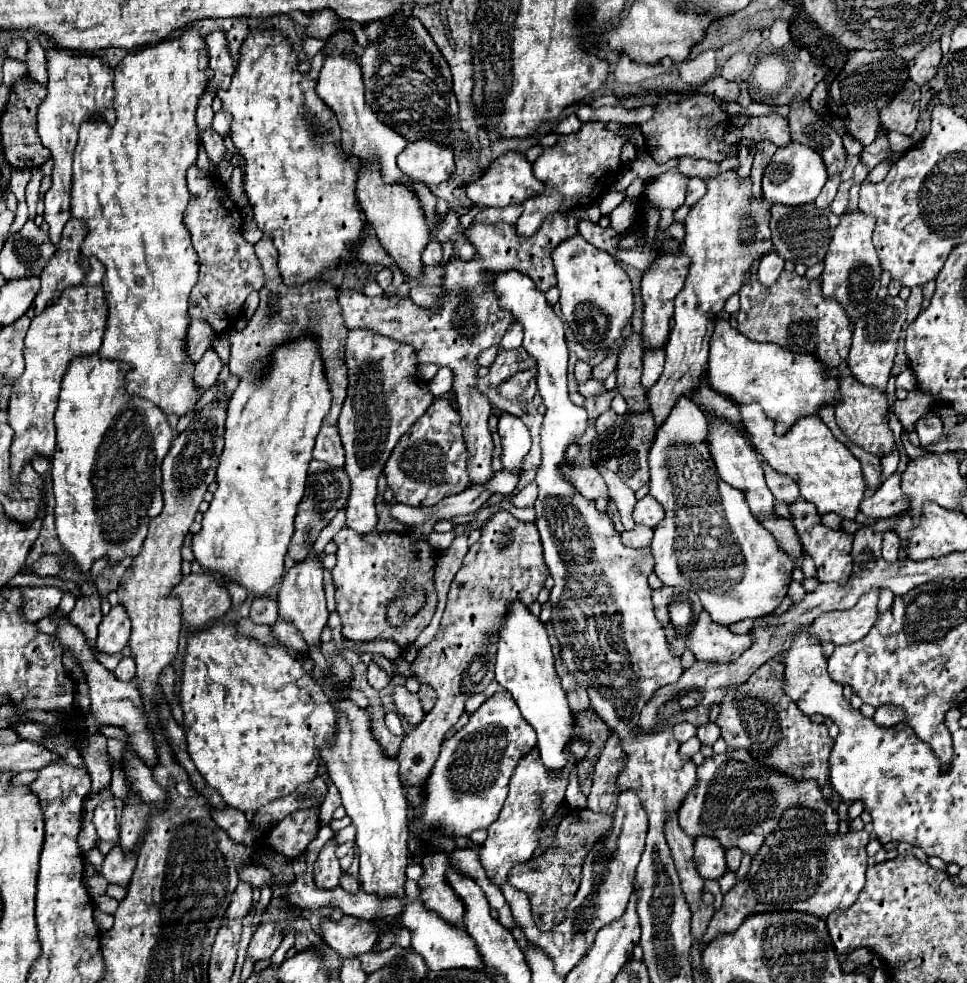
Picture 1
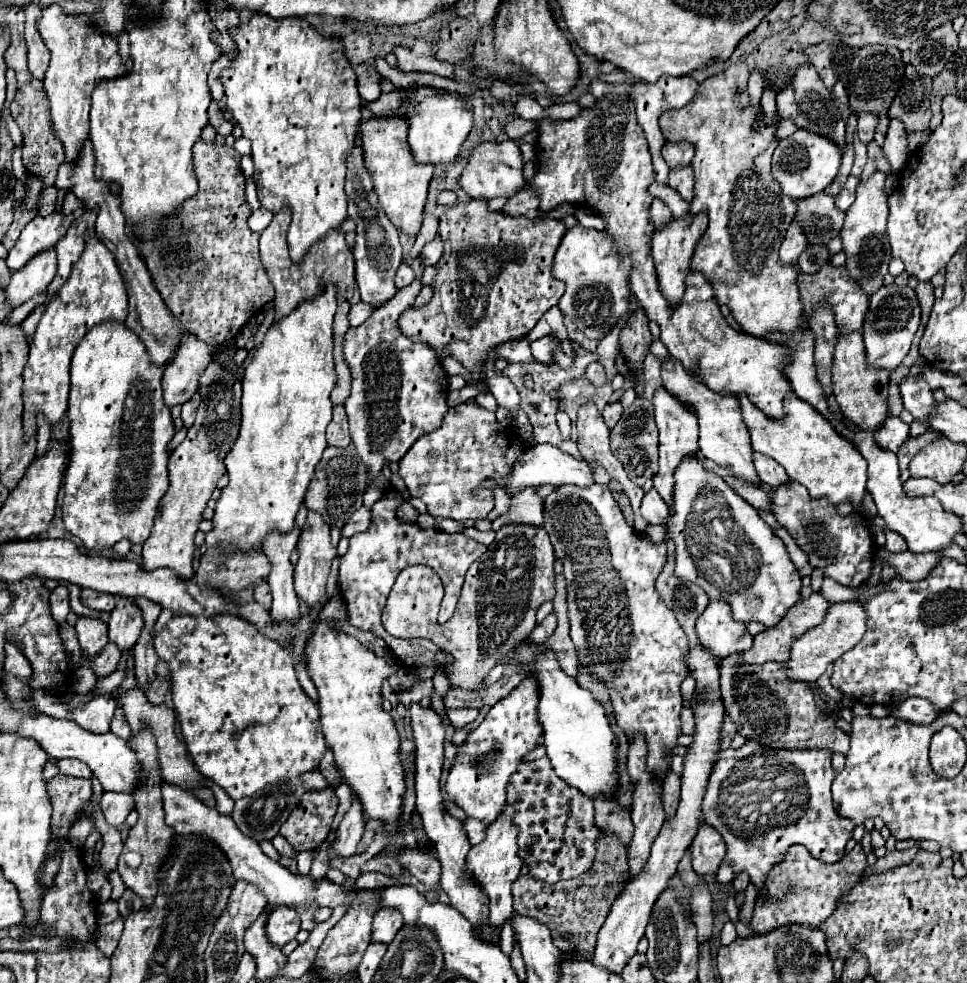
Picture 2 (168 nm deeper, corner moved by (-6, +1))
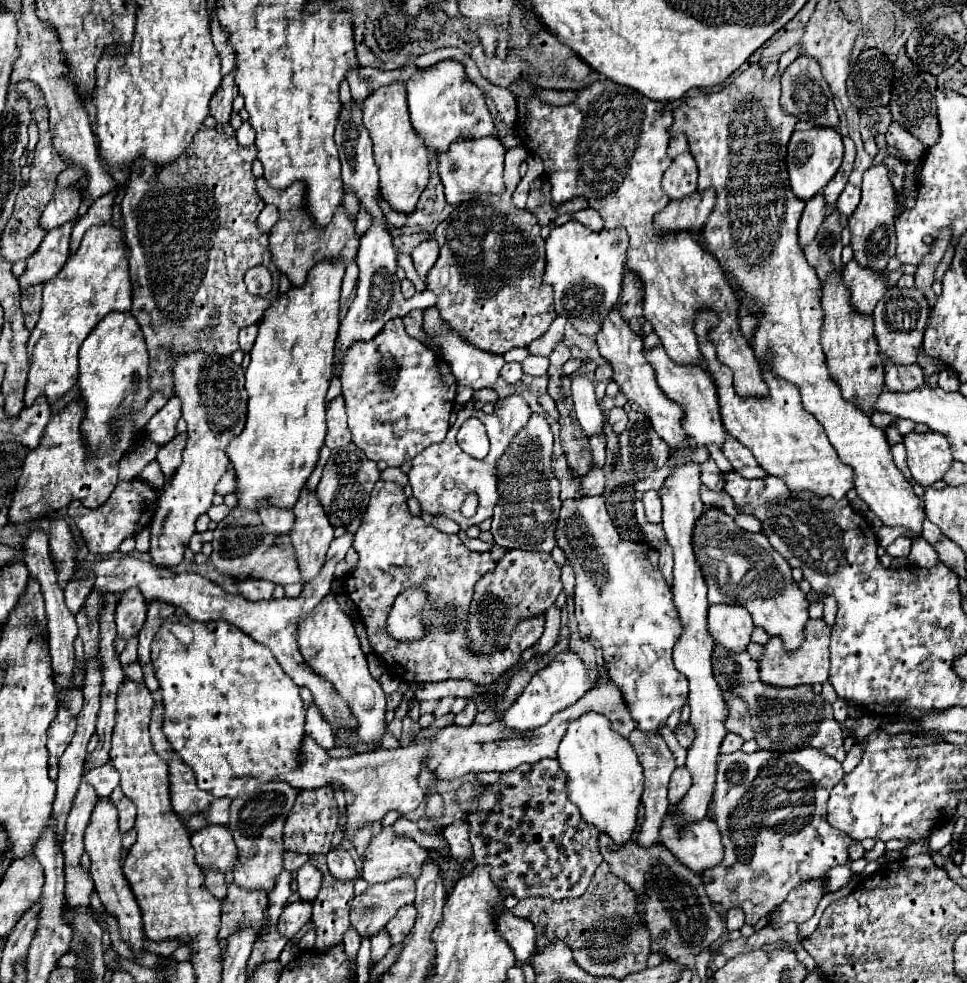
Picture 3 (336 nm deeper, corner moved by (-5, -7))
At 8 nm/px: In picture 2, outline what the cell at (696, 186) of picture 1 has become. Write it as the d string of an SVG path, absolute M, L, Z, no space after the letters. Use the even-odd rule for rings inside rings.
M680 168L680 170L670 170L668 176L668 186L674 188L686 202L692 202L694 198L694 172L692 168Z

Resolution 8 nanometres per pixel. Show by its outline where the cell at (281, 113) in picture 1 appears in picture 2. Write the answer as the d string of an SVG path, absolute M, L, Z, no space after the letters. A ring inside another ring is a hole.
M254 14L248 24L238 26L238 28L232 28L230 34L232 34L234 42L236 42L238 58L236 58L236 62L230 64L228 70L222 72L222 84L224 84L224 96L226 96L226 110L232 114L232 118L236 120L236 124L242 128L242 136L252 142L250 156L254 160L254 180L256 180L256 186L258 186L258 198L260 198L262 208L266 208L266 210L270 210L274 214L278 214L286 206L290 208L290 212L292 212L292 224L290 224L290 230L288 230L288 250L290 250L292 262L302 262L302 258L306 256L306 250L310 250L310 246L314 242L324 240L330 230L338 230L340 224L348 218L348 214L346 214L348 200L346 200L346 194L344 194L346 160L348 160L350 152L356 146L354 144L356 142L356 132L358 132L360 118L362 118L362 114L360 114L362 100L360 100L360 94L356 90L356 74L354 74L352 64L342 54L342 44L338 40L322 38L308 22L286 22L286 18L284 20L274 20L274 18L268 18L268 16L262 16L262 14Z

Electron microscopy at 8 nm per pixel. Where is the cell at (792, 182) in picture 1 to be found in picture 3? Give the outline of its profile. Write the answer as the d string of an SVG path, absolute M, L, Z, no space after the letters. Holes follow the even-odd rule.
M811 128L803 132L795 132L789 142L787 150L787 164L789 164L789 180L791 188L801 200L813 198L825 184L835 176L841 166L843 158L843 142L837 130L833 128Z

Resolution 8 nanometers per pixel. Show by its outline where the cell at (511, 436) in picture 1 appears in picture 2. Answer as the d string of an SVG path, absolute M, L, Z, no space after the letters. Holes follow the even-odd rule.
M488 350L488 356L486 356L486 384L488 384L488 390L492 392L492 396L496 398L498 406L506 408L508 414L514 414L518 408L520 408L520 396L518 396L518 390L516 386L504 378L502 374L498 374L494 370L494 360L496 360L496 350Z

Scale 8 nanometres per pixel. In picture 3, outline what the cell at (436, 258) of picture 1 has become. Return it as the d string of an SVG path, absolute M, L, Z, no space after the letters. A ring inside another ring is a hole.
M429 238L425 242L421 242L419 246L415 246L411 250L411 260L415 264L415 270L421 276L427 276L427 272L433 268L435 260L439 256L439 244L435 242L435 238Z

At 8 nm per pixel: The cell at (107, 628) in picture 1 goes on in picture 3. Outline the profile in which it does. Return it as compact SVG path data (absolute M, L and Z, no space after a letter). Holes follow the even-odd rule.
M125 590L119 598L115 622L117 622L117 636L115 636L115 654L119 656L127 644L127 640L137 634L145 622L147 616L147 602L141 594L141 590Z

